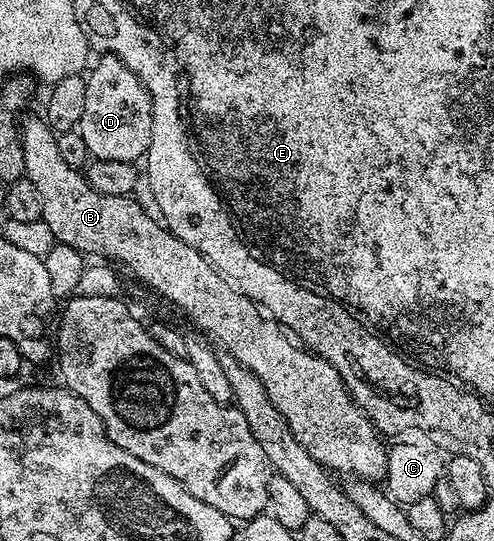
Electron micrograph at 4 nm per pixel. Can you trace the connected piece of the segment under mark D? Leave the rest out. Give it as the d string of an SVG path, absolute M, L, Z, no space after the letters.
M104 55L86 73L86 104L78 131L95 160L139 162L147 154L152 134L152 96L144 84L116 57Z

